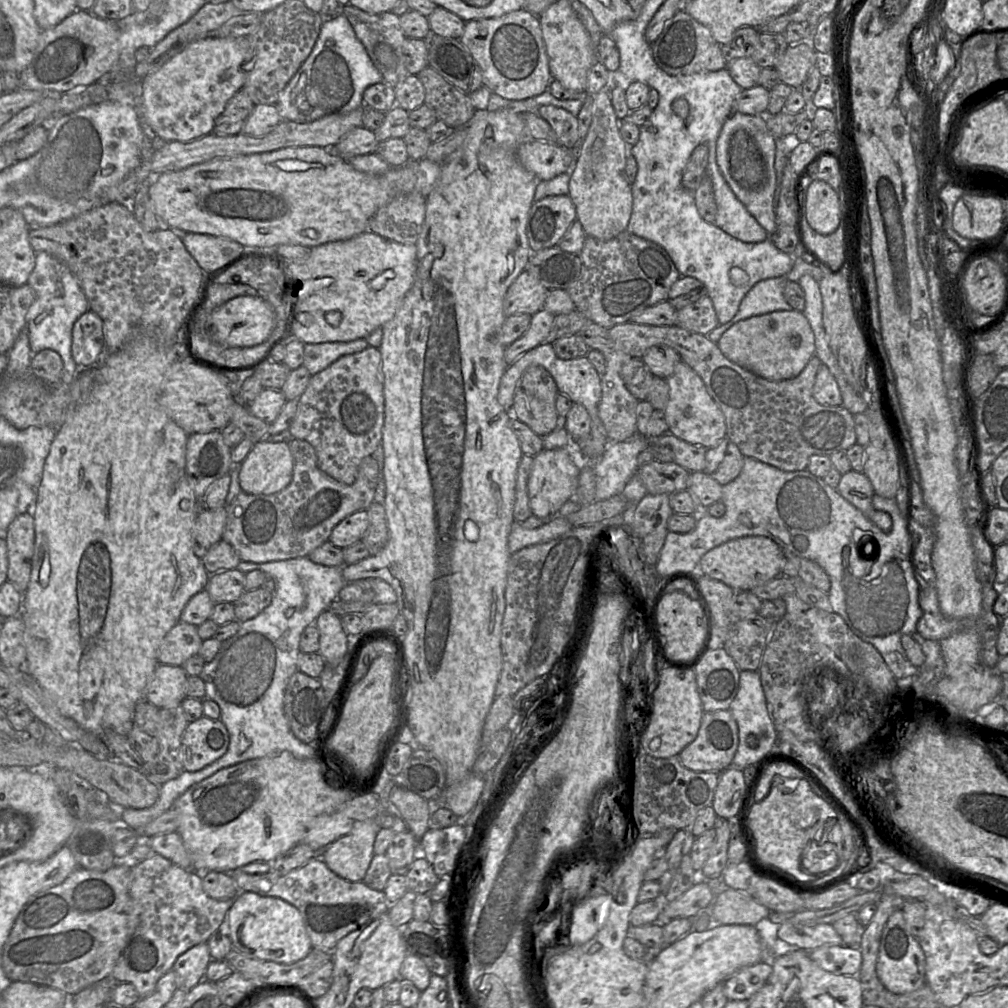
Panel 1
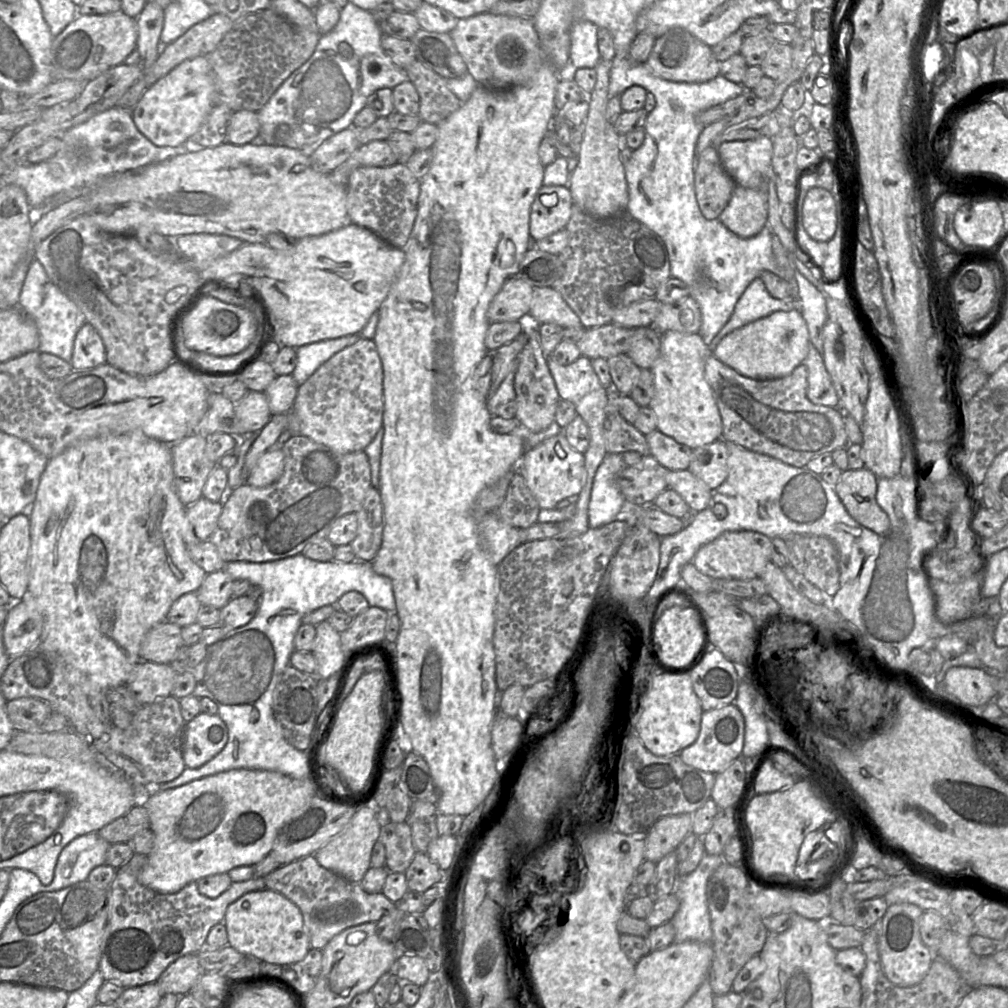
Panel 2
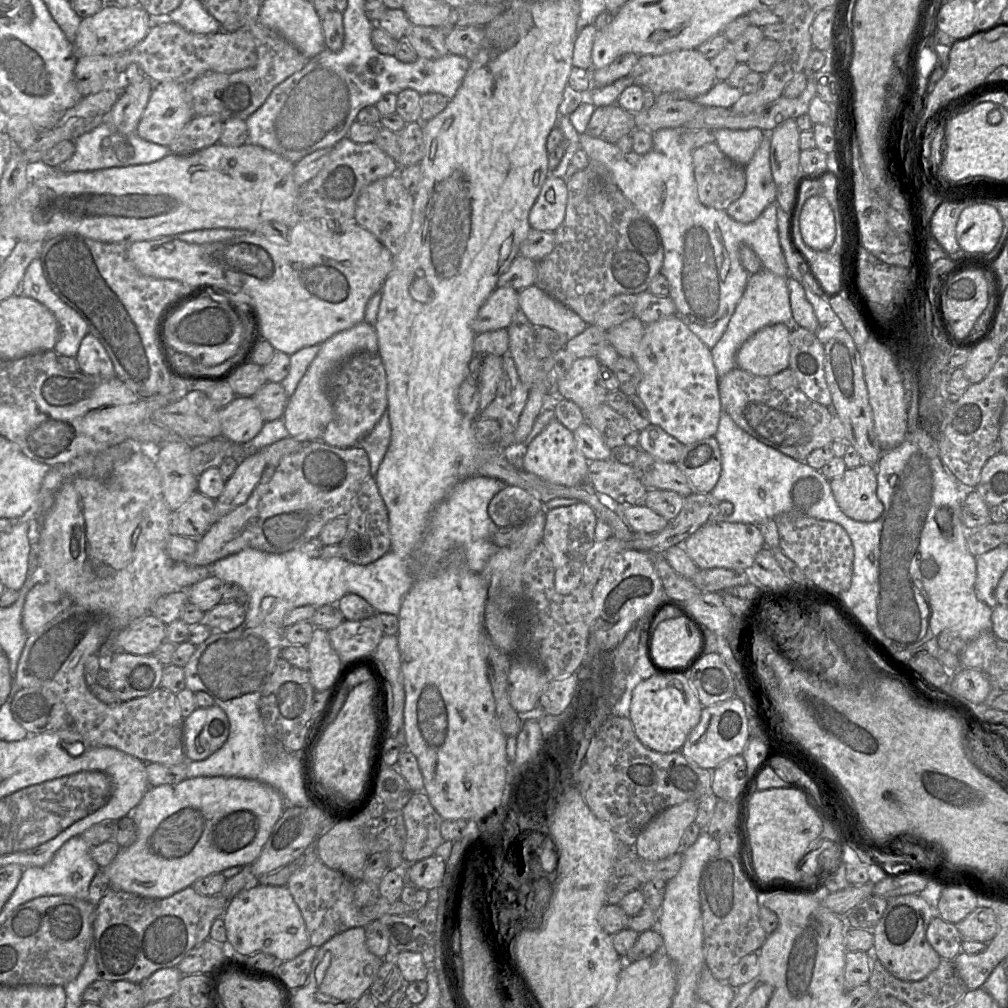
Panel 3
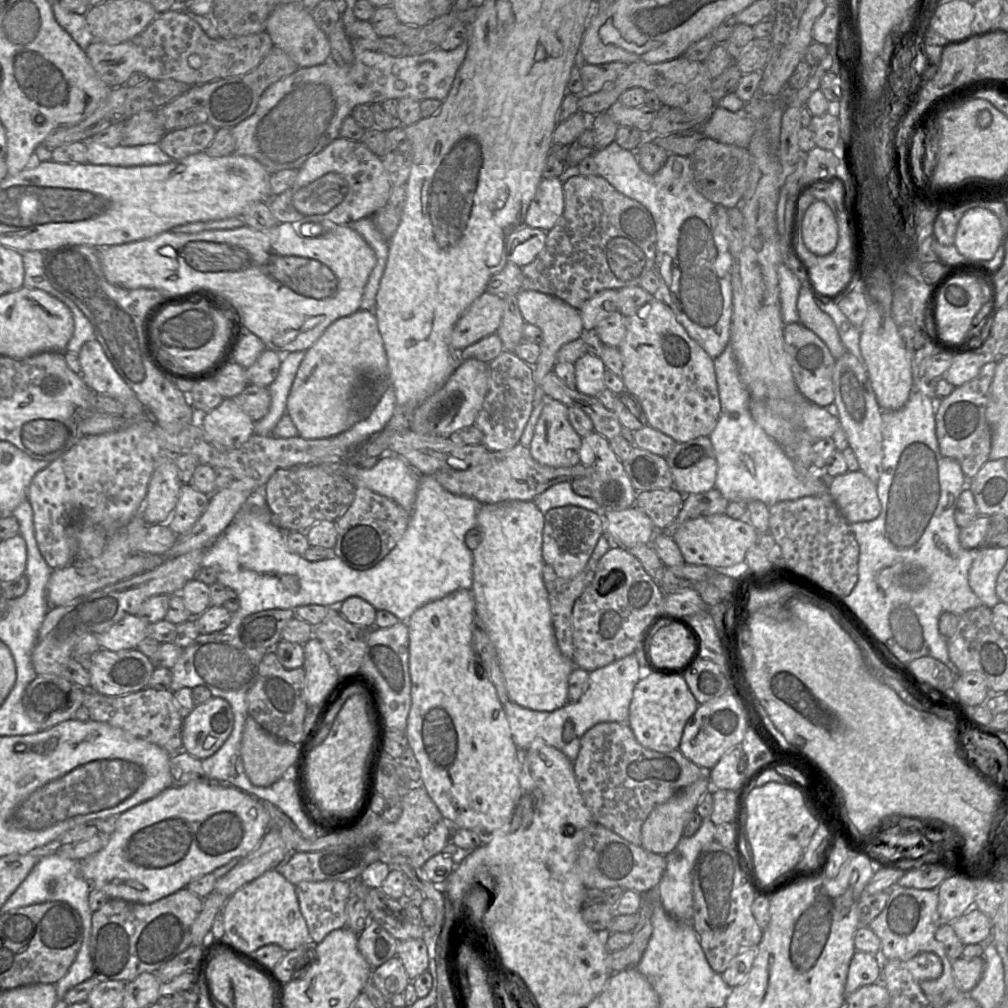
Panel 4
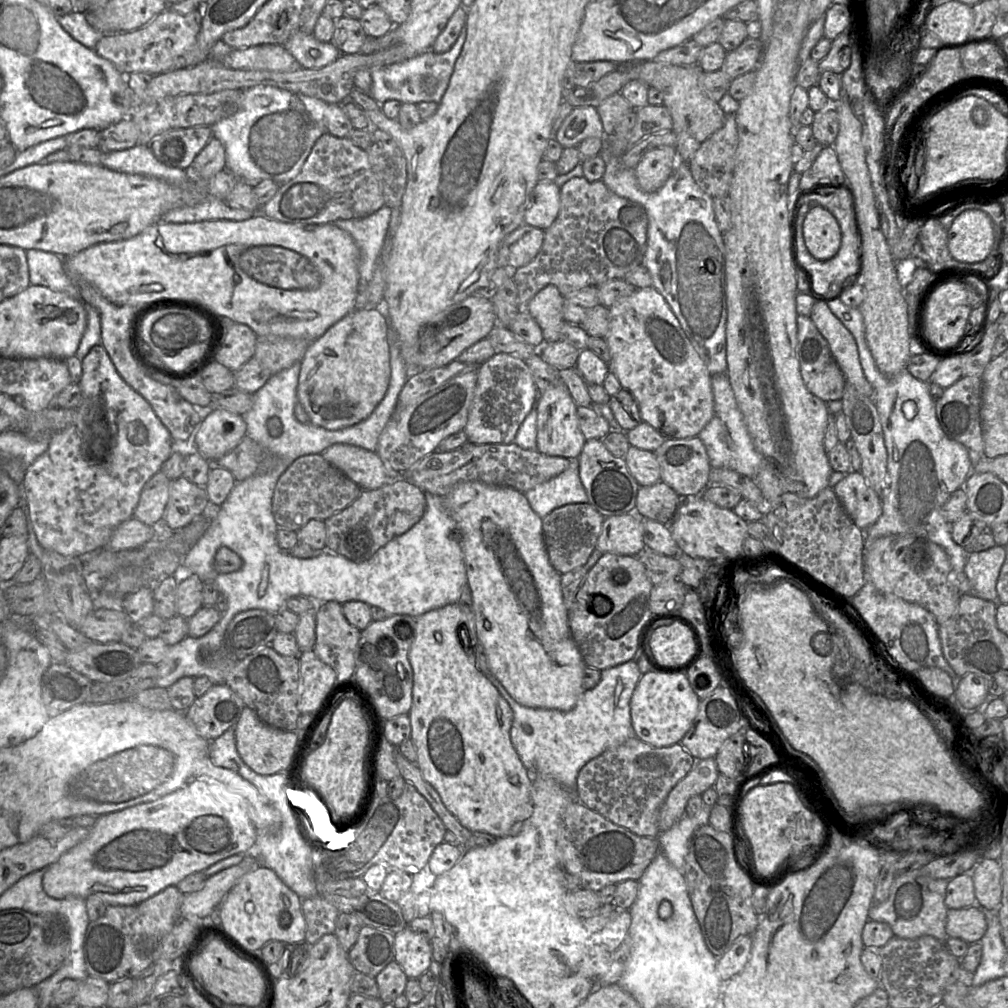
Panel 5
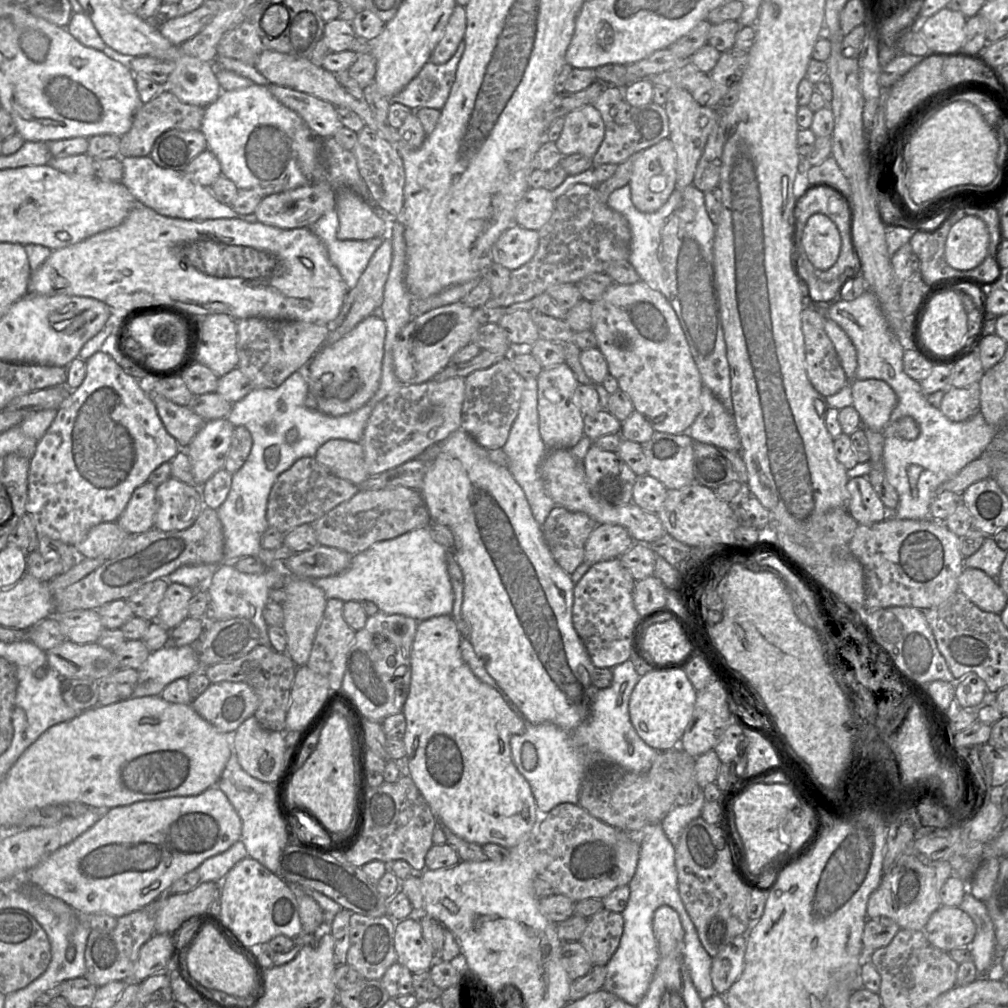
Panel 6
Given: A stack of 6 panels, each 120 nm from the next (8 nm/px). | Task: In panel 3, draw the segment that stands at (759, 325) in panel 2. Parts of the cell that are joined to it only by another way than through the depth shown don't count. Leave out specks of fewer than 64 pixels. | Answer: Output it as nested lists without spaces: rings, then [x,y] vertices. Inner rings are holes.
[[[778,323],[766,326],[756,332],[739,348],[736,354],[736,367],[757,376],[772,376],[789,367],[790,331],[796,325]]]

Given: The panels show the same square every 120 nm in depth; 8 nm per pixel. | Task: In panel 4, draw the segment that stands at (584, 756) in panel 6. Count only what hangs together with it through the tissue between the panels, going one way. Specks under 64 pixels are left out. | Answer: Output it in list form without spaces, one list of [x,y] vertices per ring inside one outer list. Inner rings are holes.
[[[633,653],[589,672],[589,687],[580,699],[576,702],[568,702],[554,711],[534,711],[508,701],[503,707],[516,747],[526,750],[535,739],[541,738],[574,762],[580,750],[581,738],[590,728],[602,722],[628,724],[629,707],[635,685],[639,680],[640,665]]]

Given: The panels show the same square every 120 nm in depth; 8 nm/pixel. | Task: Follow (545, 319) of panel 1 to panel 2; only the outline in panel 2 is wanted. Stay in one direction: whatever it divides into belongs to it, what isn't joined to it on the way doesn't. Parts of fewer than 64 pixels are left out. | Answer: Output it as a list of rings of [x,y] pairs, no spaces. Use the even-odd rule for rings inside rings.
[[[524,332],[519,334],[510,343],[507,343],[494,351],[488,351],[492,361],[491,383],[487,399],[495,393],[499,385],[511,369],[513,361],[524,348],[526,336]]]

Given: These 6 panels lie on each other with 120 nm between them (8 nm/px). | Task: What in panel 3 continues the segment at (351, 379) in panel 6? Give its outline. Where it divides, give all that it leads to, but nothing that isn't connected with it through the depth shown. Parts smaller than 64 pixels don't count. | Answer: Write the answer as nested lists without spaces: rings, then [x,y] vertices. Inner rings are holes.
[[[365,321],[336,333],[320,345],[319,352],[301,378],[295,392],[288,398],[282,419],[289,437],[301,442],[321,438],[333,415],[333,406],[326,391],[328,377],[338,364],[359,352],[378,354],[378,340],[374,325]]]

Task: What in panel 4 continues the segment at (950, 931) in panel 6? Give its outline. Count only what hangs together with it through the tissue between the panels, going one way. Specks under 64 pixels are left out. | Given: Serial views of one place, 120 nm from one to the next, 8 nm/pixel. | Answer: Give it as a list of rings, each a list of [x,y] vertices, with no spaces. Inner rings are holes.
[[[975,906],[951,924],[964,945],[992,939],[992,920]]]

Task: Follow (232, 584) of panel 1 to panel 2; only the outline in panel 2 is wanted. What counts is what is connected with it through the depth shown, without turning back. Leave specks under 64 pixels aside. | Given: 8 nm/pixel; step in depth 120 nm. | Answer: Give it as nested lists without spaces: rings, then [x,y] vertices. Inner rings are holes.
[[[218,570],[206,575],[195,592],[203,606],[222,608],[232,598],[232,583],[235,579],[226,571]]]

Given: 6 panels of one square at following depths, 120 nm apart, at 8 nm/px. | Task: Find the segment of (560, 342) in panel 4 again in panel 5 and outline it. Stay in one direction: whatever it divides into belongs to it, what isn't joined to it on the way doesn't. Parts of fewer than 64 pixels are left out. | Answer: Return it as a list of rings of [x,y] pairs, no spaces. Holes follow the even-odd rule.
[[[549,285],[540,290],[525,307],[534,320],[538,323],[542,330],[544,343],[553,343],[561,340],[561,328],[564,323],[563,319],[564,297],[560,294],[556,287]]]

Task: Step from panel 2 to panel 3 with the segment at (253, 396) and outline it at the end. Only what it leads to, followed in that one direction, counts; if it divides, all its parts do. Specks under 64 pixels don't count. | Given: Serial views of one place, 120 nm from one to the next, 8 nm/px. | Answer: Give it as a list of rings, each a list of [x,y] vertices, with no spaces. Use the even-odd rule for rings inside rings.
[[[236,396],[223,408],[219,408],[222,436],[234,444],[252,440],[262,429],[265,420],[251,396]]]

